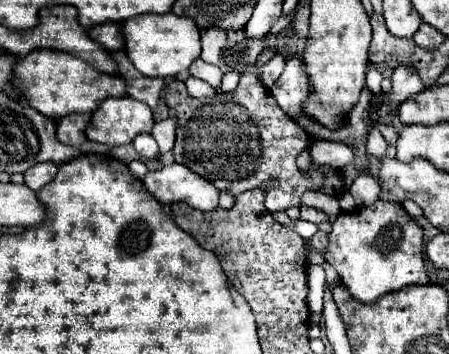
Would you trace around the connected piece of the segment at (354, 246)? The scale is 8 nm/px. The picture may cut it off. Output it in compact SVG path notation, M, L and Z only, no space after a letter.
M390 203L356 207L352 213L336 217L328 235L330 243L324 259L338 271L342 285L352 299L368 305L380 297L408 285L430 285L422 259L422 229L404 209L390 209Z

